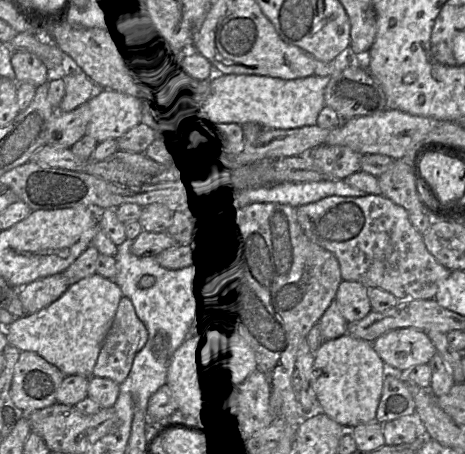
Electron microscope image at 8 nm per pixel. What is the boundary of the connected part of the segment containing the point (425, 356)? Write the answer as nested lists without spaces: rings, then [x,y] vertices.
[[[402,328],[389,331],[377,338],[372,347],[385,363],[388,373],[404,373],[415,366],[428,364],[437,353],[426,332],[416,328]]]

